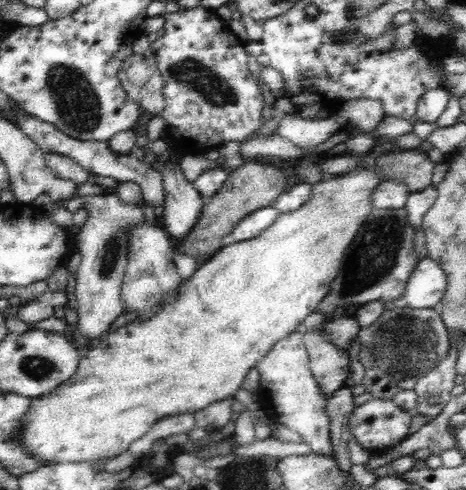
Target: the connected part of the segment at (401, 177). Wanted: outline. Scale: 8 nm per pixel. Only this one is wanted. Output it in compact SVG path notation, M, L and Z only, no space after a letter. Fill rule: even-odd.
M418 148L402 150L396 154L378 153L375 162L383 169L387 180L404 184L410 193L419 192L432 185L436 165Z

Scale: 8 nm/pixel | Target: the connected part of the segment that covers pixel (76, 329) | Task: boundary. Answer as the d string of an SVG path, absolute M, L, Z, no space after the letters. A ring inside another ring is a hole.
M109 192L100 196L85 196L83 208L88 212L83 227L74 236L74 245L82 255L82 262L75 274L76 310L79 321L70 327L78 350L86 350L88 338L100 338L106 334L112 322L123 312L121 284L128 264L129 238L128 226L146 220L142 202L122 203L120 197Z

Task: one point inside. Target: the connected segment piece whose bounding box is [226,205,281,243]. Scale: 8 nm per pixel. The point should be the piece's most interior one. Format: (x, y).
(250, 226)

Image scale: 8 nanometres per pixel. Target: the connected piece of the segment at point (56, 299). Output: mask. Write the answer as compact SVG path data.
M46 291L34 300L22 303L17 309L17 315L20 320L26 323L34 324L53 316L56 306L66 305L68 297L64 291L51 292Z

